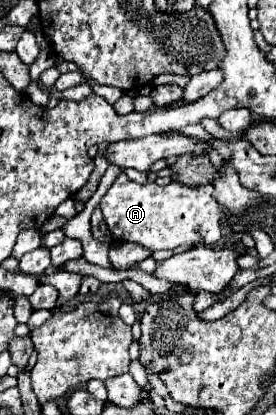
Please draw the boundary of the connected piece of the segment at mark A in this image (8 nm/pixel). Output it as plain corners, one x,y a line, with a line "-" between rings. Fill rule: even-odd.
121,173
101,199
101,211
115,241
137,243
151,251
175,249
183,243
209,247
221,239
221,215
211,183
199,187
177,181
165,187
159,187
155,182
139,185

